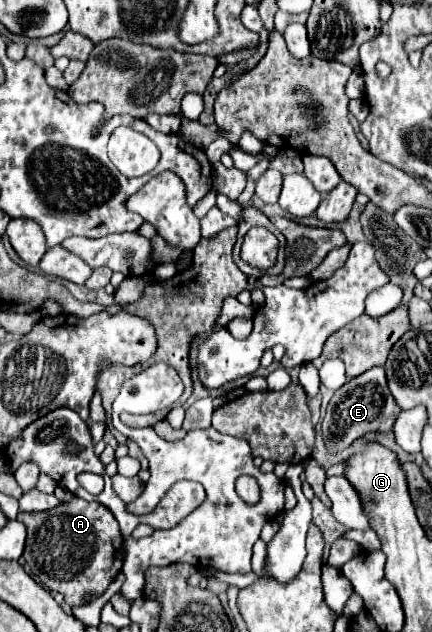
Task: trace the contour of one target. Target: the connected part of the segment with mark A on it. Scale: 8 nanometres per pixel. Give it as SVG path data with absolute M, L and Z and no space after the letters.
M73 497L73 501L63 503L55 509L43 511L43 513L19 513L17 519L25 523L27 527L27 543L23 557L27 565L31 567L33 575L53 593L63 593L65 601L73 605L87 605L101 597L107 587L113 583L117 573L121 571L121 557L123 557L123 537L119 533L119 525L115 517L111 517L111 511L99 503L87 503L79 497Z

